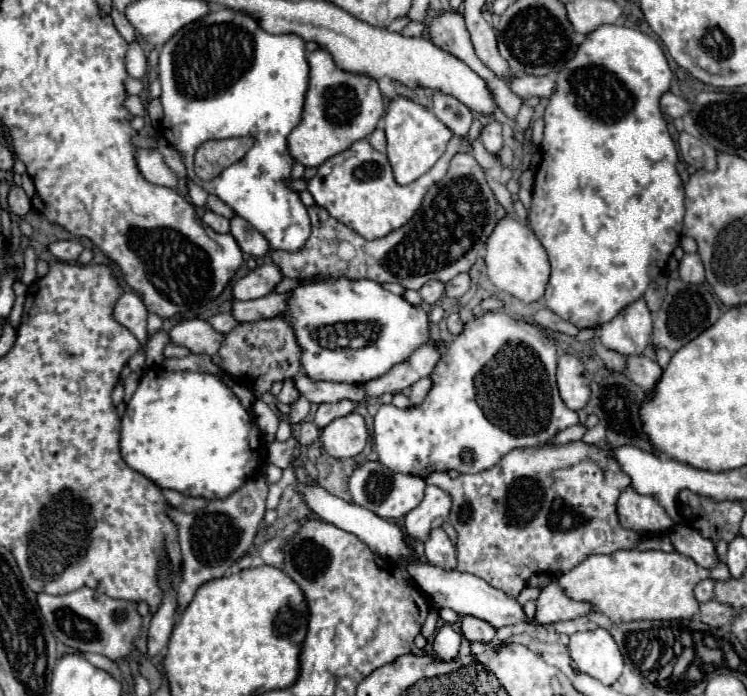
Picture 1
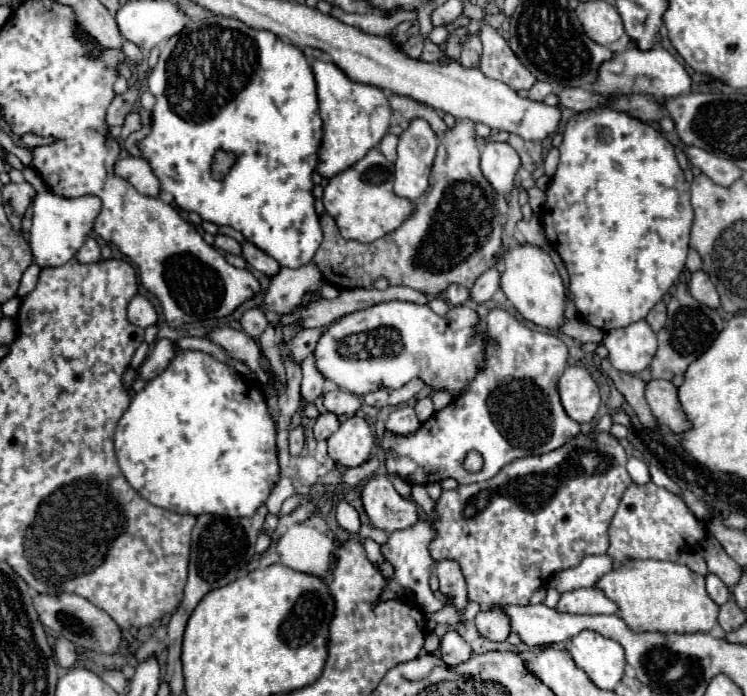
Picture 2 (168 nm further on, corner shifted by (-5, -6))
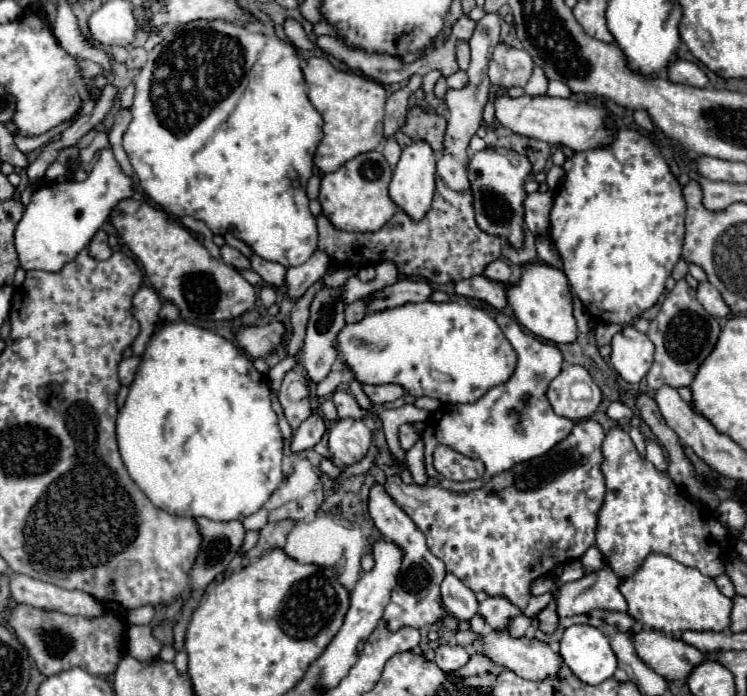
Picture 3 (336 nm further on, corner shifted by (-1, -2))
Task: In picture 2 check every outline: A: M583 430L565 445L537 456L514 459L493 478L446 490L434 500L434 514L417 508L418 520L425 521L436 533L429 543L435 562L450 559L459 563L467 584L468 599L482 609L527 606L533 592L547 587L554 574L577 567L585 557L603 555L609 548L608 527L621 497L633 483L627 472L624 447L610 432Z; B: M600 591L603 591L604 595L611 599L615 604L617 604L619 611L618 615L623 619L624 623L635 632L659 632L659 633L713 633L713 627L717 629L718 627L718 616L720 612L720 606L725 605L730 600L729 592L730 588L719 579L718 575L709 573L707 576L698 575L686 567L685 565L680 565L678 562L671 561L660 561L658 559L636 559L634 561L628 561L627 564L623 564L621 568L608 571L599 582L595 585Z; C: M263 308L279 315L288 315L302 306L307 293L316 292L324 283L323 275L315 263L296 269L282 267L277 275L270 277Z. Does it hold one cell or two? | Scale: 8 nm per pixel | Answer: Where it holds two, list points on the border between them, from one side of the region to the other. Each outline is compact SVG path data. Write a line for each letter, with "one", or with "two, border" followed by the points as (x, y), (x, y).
A: one
B: two, border (706, 576), (705, 590), (719, 606)
C: one

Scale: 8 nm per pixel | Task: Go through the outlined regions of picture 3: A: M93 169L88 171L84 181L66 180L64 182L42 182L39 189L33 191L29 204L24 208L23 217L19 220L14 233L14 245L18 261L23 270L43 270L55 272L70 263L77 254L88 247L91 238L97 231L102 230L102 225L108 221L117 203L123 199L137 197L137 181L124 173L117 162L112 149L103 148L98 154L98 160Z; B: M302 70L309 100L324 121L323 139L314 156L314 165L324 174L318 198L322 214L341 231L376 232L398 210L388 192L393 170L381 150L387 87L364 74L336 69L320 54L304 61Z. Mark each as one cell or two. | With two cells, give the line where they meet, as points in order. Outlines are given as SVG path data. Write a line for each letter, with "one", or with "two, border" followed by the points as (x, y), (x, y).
A: one
B: two, border (380, 149), (374, 148), (366, 152), (360, 152), (347, 160), (337, 170), (324, 174)

